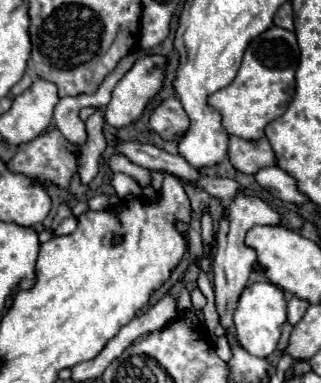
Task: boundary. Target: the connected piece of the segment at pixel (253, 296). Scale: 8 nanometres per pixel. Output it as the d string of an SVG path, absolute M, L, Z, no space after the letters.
M268 281L250 283L242 291L236 305L236 313L234 313L234 325L236 325L236 337L240 345L250 355L260 357L260 359L266 359L268 355L272 355L278 345L284 323L286 323L286 297L278 285L272 285Z

